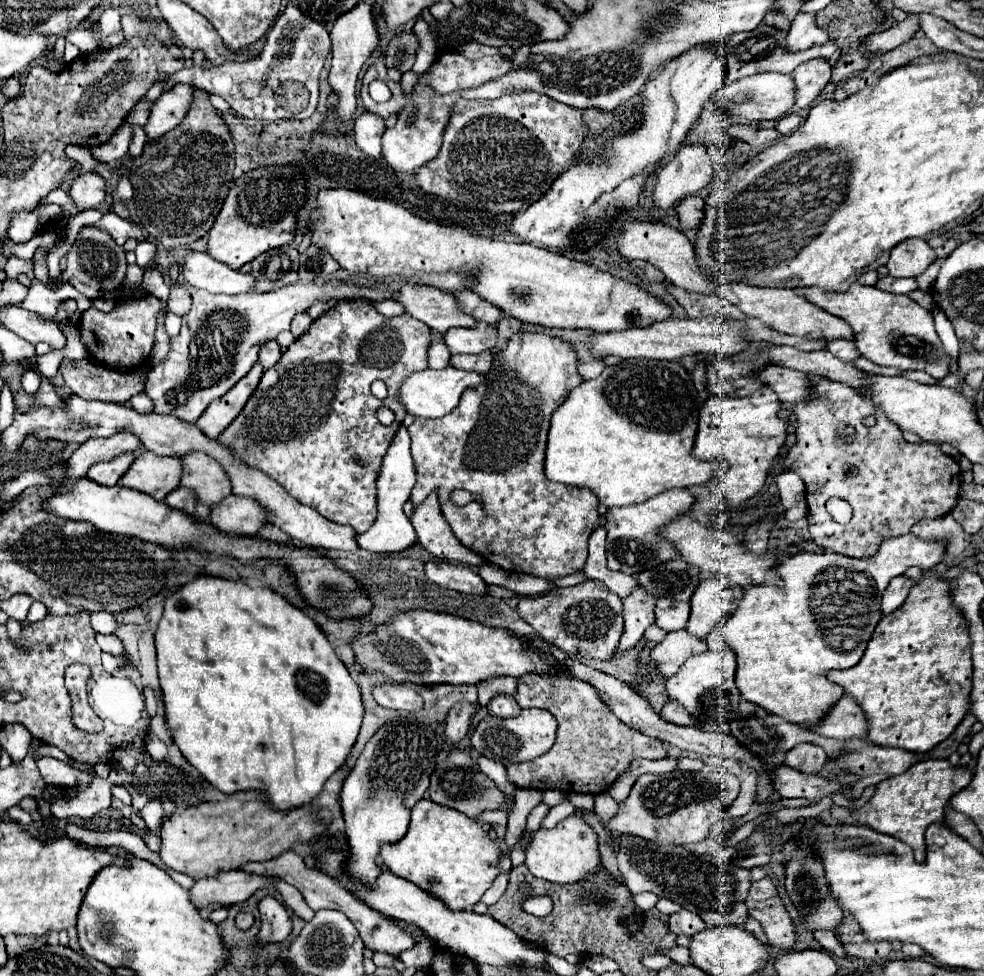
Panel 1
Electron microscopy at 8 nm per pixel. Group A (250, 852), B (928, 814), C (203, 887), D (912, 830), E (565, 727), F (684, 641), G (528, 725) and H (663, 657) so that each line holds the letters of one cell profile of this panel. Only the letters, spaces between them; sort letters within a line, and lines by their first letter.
A
B D
C
E
F H
G

